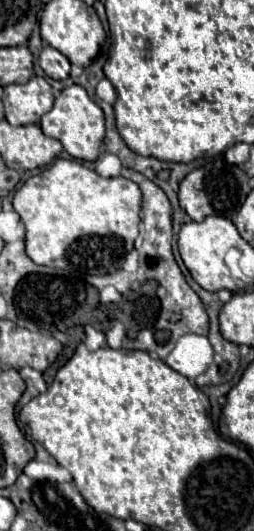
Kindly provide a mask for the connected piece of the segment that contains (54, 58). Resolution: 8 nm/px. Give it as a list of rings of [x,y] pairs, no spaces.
[[[45,46],[39,56],[39,66],[53,80],[65,80],[69,76],[69,60],[55,48]]]

